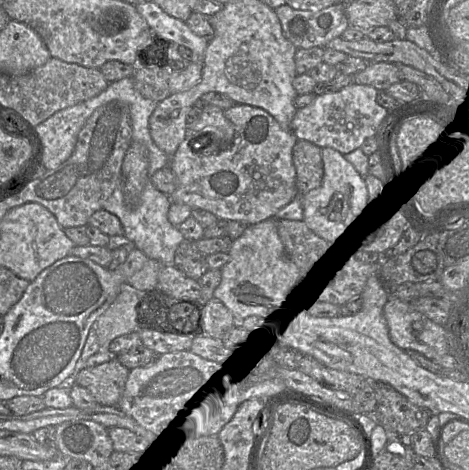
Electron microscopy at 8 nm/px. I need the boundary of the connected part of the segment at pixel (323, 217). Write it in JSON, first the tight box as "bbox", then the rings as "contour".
{"bbox":[301,149,366,239],"contour":[[[321,149],[323,178],[319,187],[301,196],[303,221],[316,234],[331,239],[340,239],[354,225],[362,212],[366,185],[354,166],[337,150]]]}

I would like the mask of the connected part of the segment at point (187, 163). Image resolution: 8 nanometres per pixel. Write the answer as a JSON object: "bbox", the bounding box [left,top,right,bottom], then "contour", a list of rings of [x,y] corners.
{"bbox":[169,104,297,225],"contour":[[[234,104],[224,115],[235,126],[234,144],[219,154],[205,154],[208,141],[197,138],[201,131],[190,131],[170,159],[177,187],[169,196],[172,203],[211,212],[219,220],[242,221],[248,225],[274,218],[297,195],[296,170],[292,151],[297,138],[289,128],[282,128],[266,110]]]}

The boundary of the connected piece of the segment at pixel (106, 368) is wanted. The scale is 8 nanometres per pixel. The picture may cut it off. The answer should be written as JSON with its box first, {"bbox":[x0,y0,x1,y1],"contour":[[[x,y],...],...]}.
{"bbox":[74,357,129,406],"contour":[[[116,357],[94,367],[84,367],[74,375],[74,383],[87,389],[95,400],[106,406],[117,406],[128,378],[129,369]]]}

